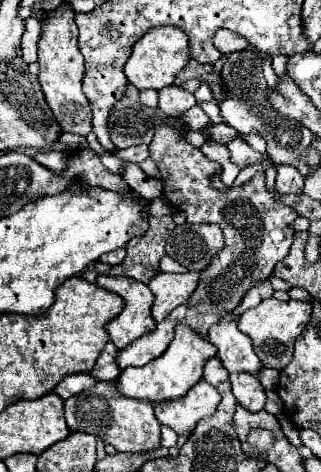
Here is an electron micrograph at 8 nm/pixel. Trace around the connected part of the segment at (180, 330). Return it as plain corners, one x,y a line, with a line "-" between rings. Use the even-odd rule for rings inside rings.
178,325
174,341
170,347
154,361
142,365
142,367
126,367
120,377
116,379
116,389
122,391
122,395
138,401
148,403
164,403
164,401
176,401
182,399
200,379
202,379
202,367
208,357
216,355
216,347
208,339
200,339
190,327

